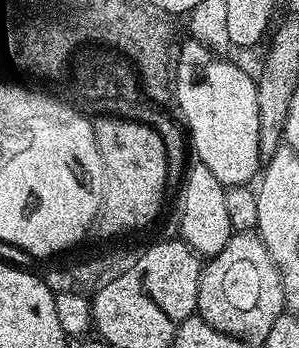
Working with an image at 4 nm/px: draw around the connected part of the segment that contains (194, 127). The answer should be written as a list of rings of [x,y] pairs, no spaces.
[[[192,38],[186,41],[181,53],[177,58],[175,56],[175,75],[171,84],[175,89],[175,103],[177,102],[177,108],[181,111],[180,119],[187,129],[192,151],[197,151],[196,159],[203,166],[207,166],[207,170],[211,170],[211,174],[215,174],[221,184],[248,185],[249,179],[253,175],[254,179],[262,167],[259,160],[260,114],[259,101],[256,98],[257,80],[245,73],[232,59],[220,60],[222,57],[216,51],[206,48],[199,41]]]

